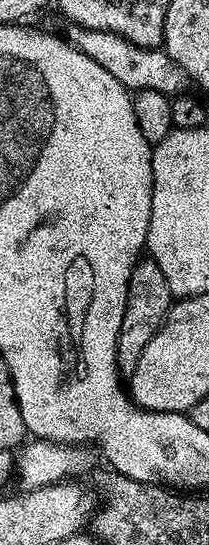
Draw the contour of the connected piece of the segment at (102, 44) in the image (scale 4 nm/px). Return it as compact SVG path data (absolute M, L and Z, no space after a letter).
M76 25L68 28L67 38L73 46L87 53L95 65L103 65L115 81L119 81L130 92L136 93L143 89L155 89L159 93L173 97L186 90L187 76L185 71L164 50L156 47L140 47L110 31L87 29Z

